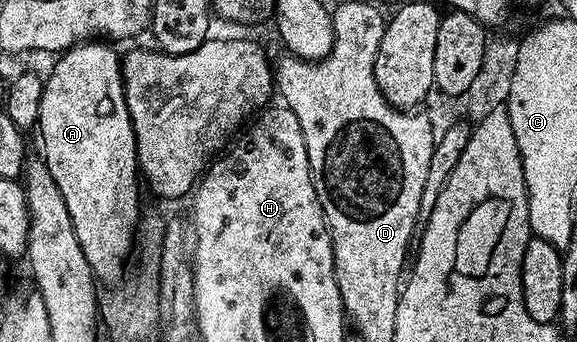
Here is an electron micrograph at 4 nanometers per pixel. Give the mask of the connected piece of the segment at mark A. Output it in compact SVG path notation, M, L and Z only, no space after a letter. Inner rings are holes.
M79 41L58 56L51 76L46 76L43 96L40 99L40 113L37 132L43 138L41 158L47 164L61 197L65 197L65 209L73 221L81 253L89 261L91 272L96 277L119 279L127 254L132 254L137 243L137 228L140 226L139 211L140 167L134 127L130 121L123 92L123 68L121 55L107 41Z

